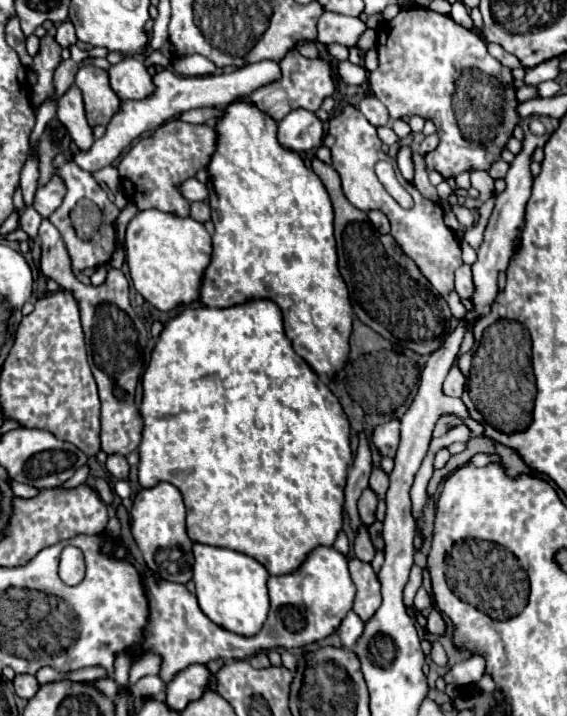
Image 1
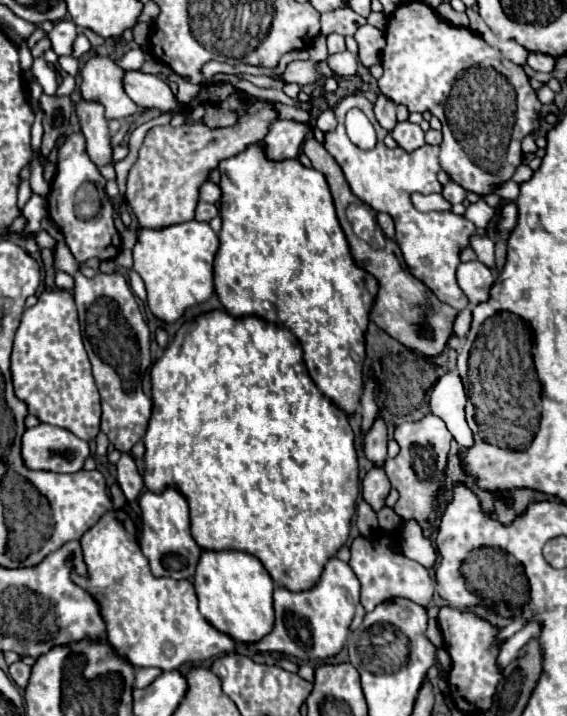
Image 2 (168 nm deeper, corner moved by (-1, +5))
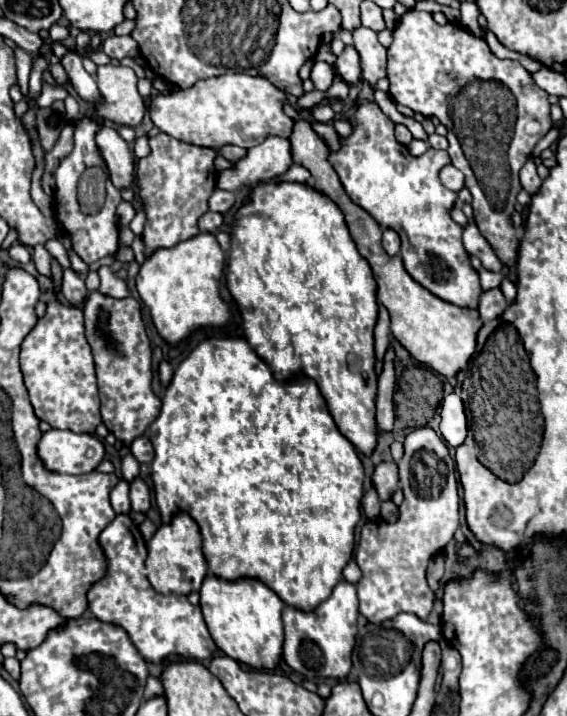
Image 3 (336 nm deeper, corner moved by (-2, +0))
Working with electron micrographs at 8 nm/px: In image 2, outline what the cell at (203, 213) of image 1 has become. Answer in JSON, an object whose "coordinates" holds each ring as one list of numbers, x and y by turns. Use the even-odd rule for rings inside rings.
{"coordinates":[[200,200,198,206,196,206,196,218,198,218,200,222,210,222,214,216,218,216,218,206]]}

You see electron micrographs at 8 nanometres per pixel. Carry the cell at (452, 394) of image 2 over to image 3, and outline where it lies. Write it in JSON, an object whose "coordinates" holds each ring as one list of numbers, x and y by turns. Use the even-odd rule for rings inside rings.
{"coordinates":[[451,393,443,399,441,411,441,435,449,447,459,447,467,437,467,417,463,401]]}

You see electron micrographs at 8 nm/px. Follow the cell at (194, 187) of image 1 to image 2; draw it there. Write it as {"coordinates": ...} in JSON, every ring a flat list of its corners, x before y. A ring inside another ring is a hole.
{"coordinates":[[204,182,202,186,200,186,200,200,204,200,204,202,218,202,220,200,220,188,216,186,216,184,212,184,212,182]]}

